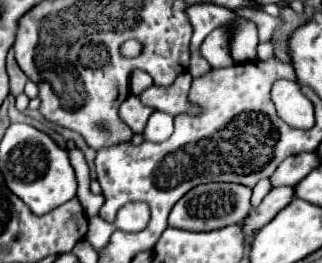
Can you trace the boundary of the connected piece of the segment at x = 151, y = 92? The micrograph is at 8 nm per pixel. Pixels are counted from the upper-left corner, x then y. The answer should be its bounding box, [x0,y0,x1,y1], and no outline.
[140,72,200,116]

